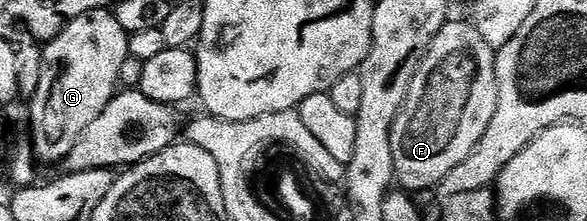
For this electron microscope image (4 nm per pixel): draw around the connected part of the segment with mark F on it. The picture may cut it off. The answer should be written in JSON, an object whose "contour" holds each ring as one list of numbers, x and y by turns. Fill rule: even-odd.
{"contour":[[450,20,440,29,412,77,408,95,399,116,392,125,390,144,394,156,394,178,400,182,405,191,428,190,439,187,450,168,458,168,470,152,482,140,486,128,490,128,490,120,494,120,494,112,498,104,498,88,496,87,496,55,490,44,482,40,475,25,467,21]]}

